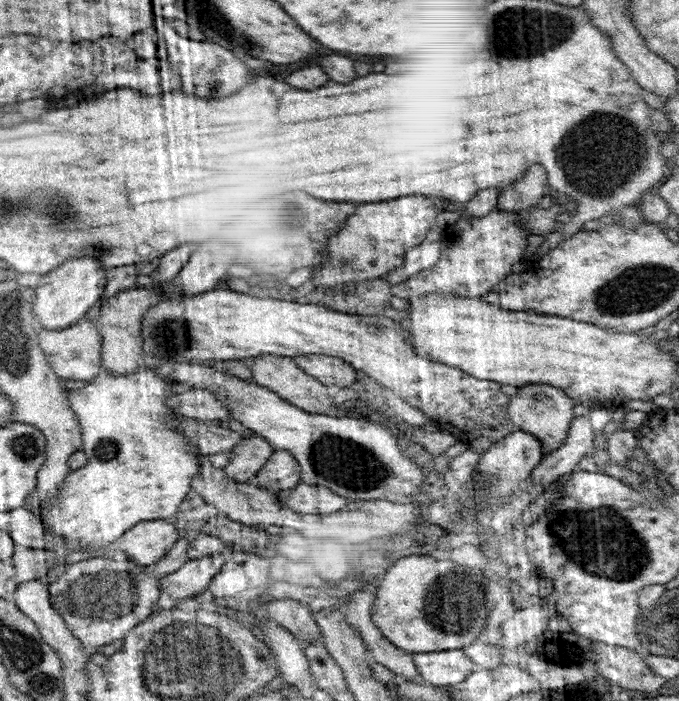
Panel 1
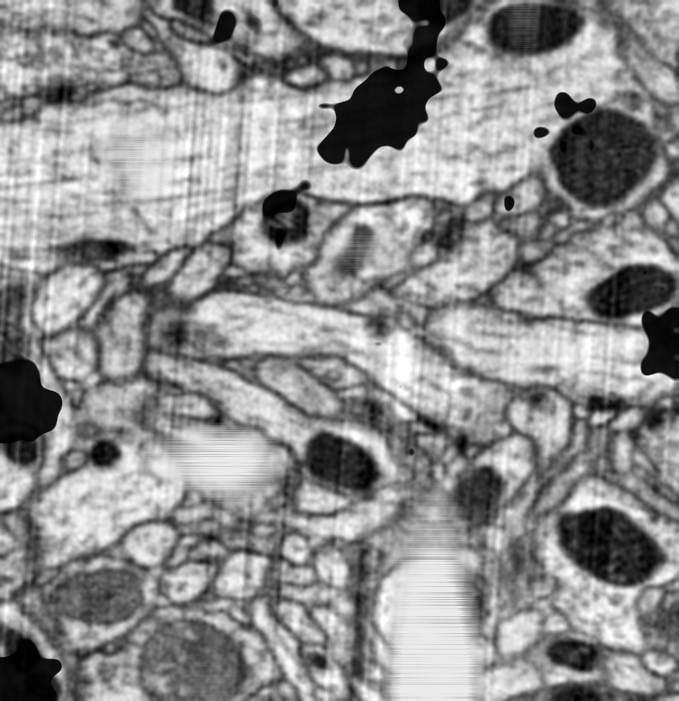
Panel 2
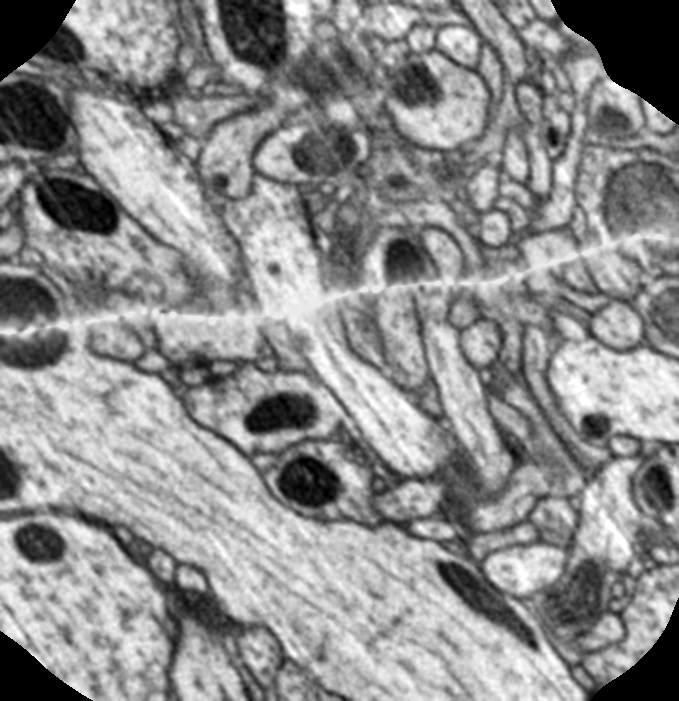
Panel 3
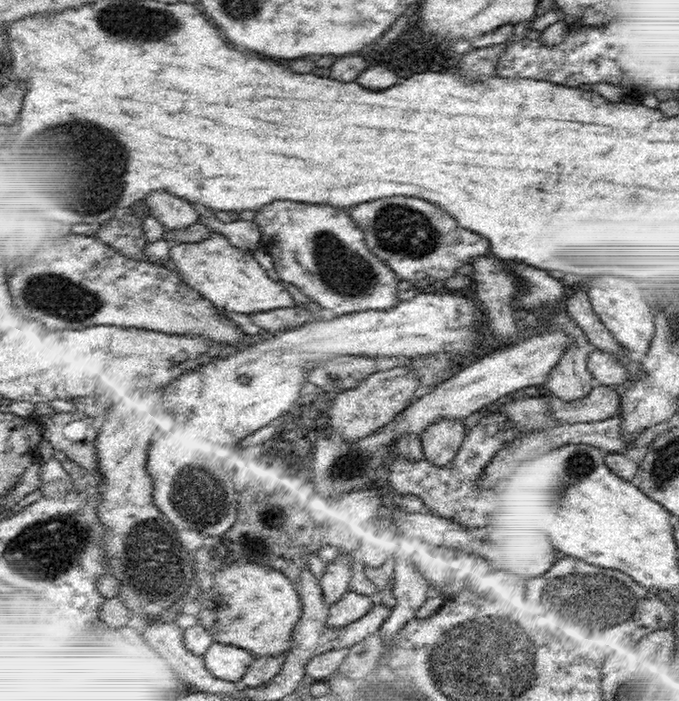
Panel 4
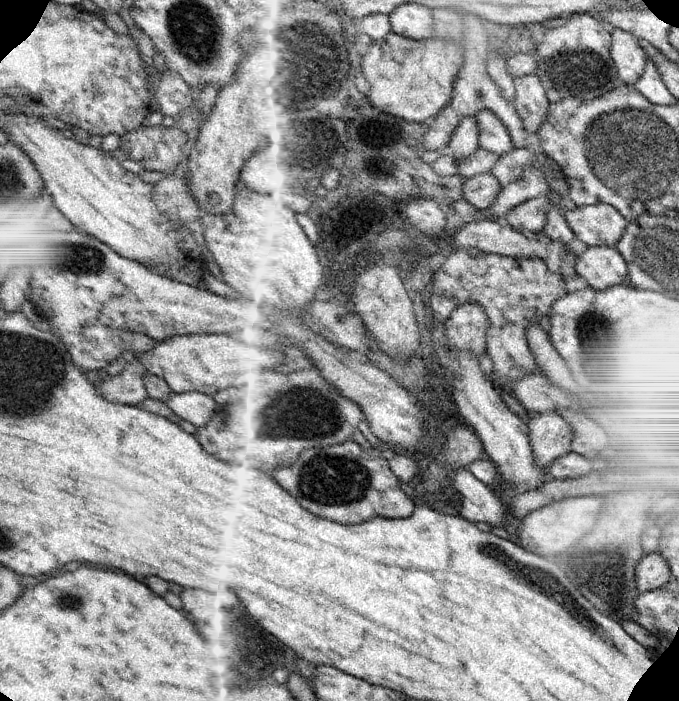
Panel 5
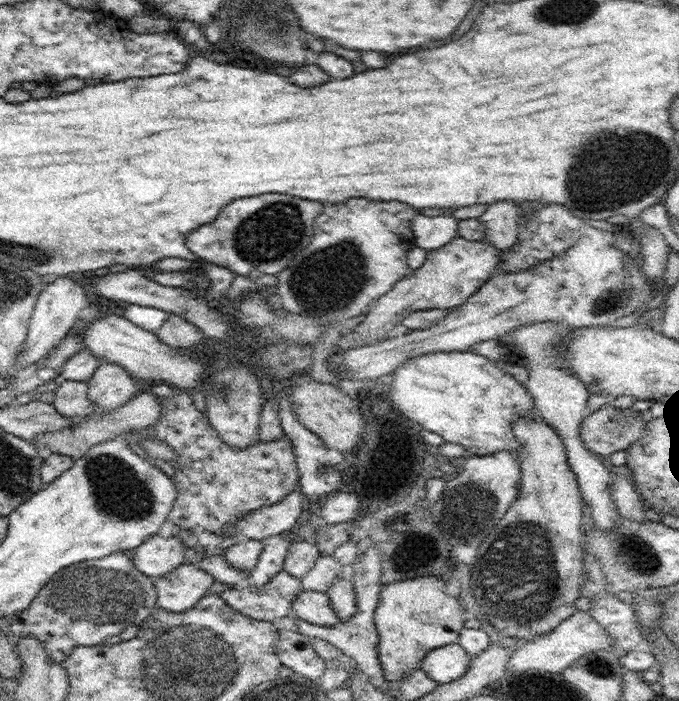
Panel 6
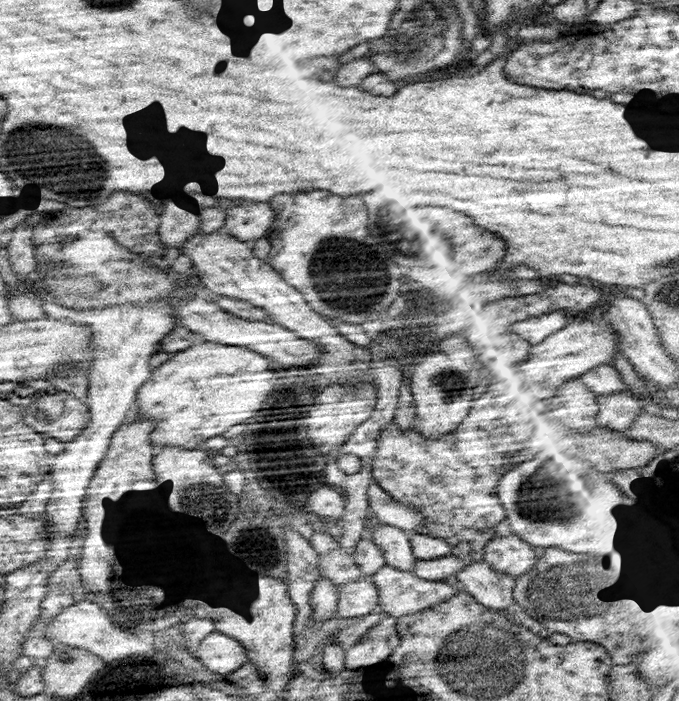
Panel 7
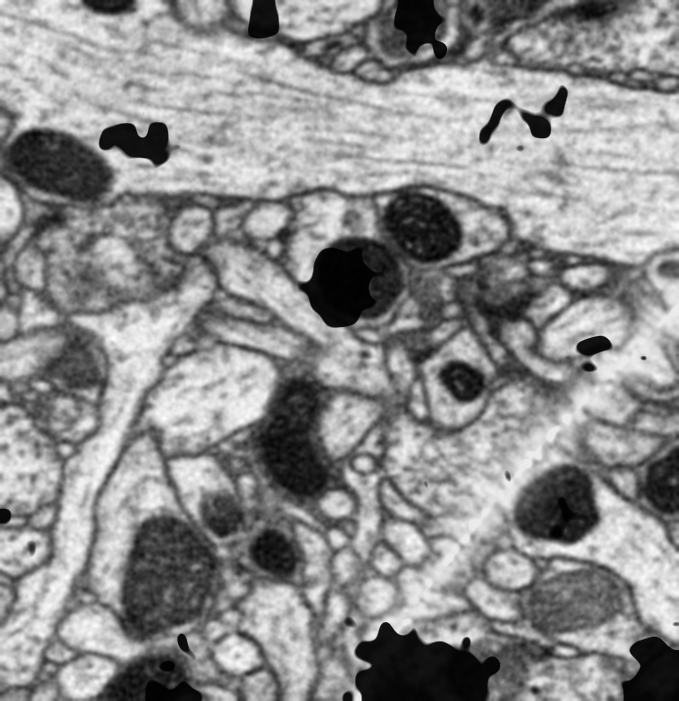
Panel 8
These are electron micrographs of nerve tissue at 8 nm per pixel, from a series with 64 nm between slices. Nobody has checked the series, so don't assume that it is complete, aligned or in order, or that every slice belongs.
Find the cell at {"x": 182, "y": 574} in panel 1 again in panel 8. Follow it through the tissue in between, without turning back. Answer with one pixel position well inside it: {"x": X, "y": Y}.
{"x": 499, "y": 605}

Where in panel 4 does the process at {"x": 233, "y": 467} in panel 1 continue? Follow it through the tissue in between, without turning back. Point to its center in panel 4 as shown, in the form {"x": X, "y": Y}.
{"x": 440, "y": 444}

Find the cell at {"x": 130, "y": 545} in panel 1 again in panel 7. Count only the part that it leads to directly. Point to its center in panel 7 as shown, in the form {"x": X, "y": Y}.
{"x": 510, "y": 556}

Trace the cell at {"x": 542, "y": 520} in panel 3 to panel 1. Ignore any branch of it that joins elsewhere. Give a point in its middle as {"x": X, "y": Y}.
{"x": 75, "y": 353}

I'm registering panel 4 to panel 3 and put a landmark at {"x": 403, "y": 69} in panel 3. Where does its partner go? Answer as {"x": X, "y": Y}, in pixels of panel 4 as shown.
{"x": 201, "y": 607}

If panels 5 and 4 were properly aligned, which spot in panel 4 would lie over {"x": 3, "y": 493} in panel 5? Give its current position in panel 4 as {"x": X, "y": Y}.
{"x": 129, "y": 63}

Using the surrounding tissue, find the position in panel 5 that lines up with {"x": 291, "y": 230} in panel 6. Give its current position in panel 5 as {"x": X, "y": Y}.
{"x": 318, "y": 472}

